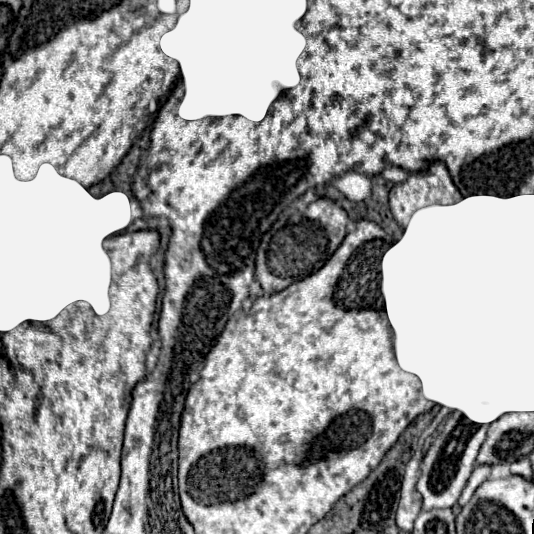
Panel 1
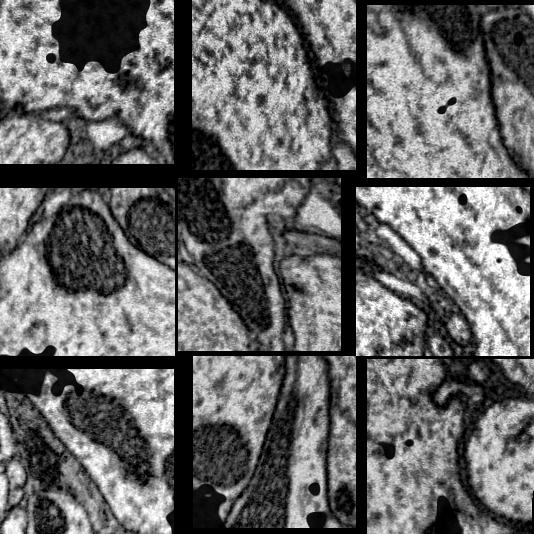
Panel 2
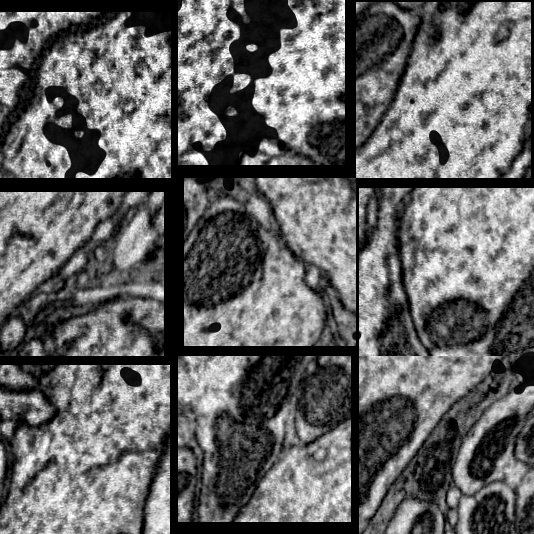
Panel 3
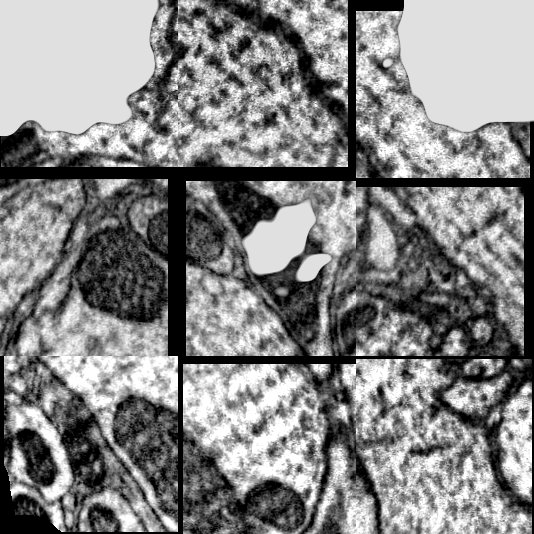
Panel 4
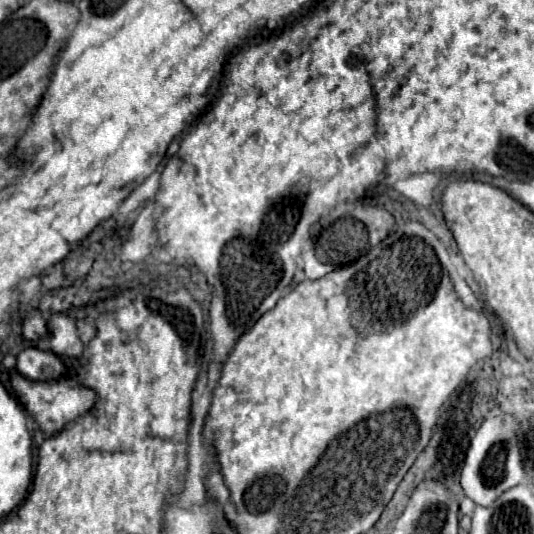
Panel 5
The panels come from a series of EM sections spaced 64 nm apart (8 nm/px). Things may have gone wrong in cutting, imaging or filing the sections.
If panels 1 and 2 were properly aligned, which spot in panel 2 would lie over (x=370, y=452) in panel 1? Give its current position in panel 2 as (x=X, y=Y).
(x=62, y=425)

